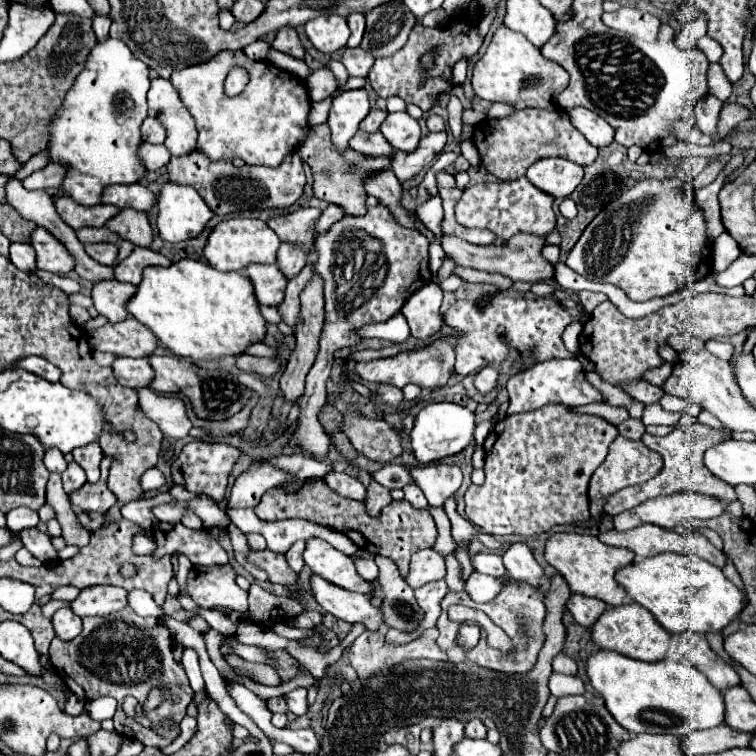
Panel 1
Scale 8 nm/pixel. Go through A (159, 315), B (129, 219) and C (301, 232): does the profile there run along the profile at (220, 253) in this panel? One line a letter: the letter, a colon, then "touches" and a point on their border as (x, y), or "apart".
A: touches (222, 270)
B: apart
C: touches (273, 230)

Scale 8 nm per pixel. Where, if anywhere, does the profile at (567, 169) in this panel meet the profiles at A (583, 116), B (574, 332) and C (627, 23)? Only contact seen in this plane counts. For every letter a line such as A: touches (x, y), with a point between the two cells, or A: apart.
A: apart
B: apart
C: apart

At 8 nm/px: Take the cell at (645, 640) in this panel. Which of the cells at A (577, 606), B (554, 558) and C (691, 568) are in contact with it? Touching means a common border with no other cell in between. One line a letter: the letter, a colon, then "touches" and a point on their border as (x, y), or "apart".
A: touches (599, 617)
B: touches (619, 605)
C: touches (651, 614)

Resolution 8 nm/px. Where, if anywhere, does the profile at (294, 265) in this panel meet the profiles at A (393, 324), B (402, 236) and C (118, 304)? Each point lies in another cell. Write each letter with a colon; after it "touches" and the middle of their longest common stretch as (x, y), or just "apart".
A: apart
B: touches (317, 253)
C: apart

